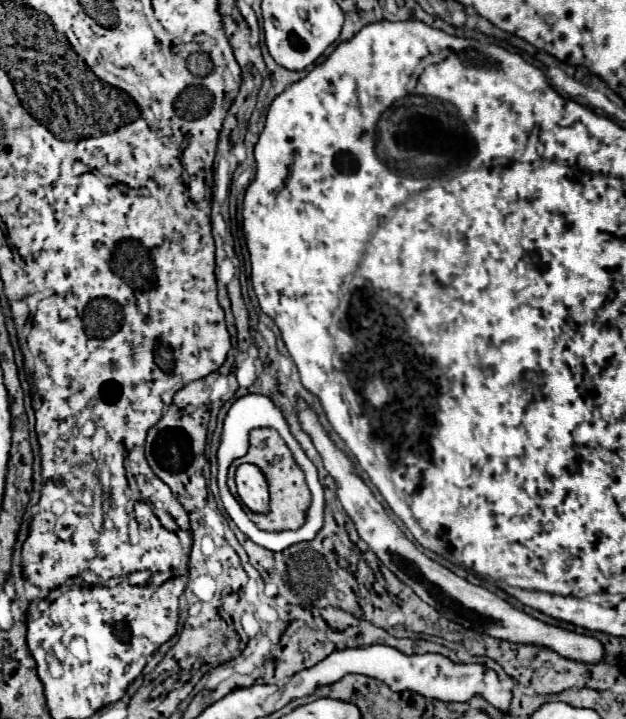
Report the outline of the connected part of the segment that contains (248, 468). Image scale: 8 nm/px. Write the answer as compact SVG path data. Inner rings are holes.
M240 465L236 471L236 485L240 499L248 509L258 513L268 511L268 485L262 471L256 465Z

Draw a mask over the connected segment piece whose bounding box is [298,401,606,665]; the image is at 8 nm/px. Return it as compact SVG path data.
M298 401L298 417L300 417L302 429L312 437L316 449L320 451L324 467L336 479L336 483L338 483L338 499L340 499L344 511L348 513L348 517L354 521L358 535L368 543L368 547L376 553L376 557L402 583L406 583L424 603L434 607L448 621L460 623L462 627L474 629L478 633L492 635L494 639L504 639L504 641L510 641L510 643L532 643L536 647L548 647L548 649L556 651L558 655L564 655L566 659L576 659L576 661L588 663L588 665L596 665L596 663L600 663L606 657L604 645L596 637L580 635L580 633L556 627L556 625L542 623L540 619L536 619L536 617L512 607L508 601L500 599L496 593L492 593L492 591L488 591L488 589L484 589L480 585L472 585L466 579L460 579L458 575L454 575L452 571L442 567L440 563L436 563L430 557L426 557L414 543L410 543L406 539L406 535L386 515L386 511L374 499L374 495L366 487L366 483L354 473L354 467L352 467L350 459L334 445L334 441L328 437L328 433L318 423L318 415L304 401Z

